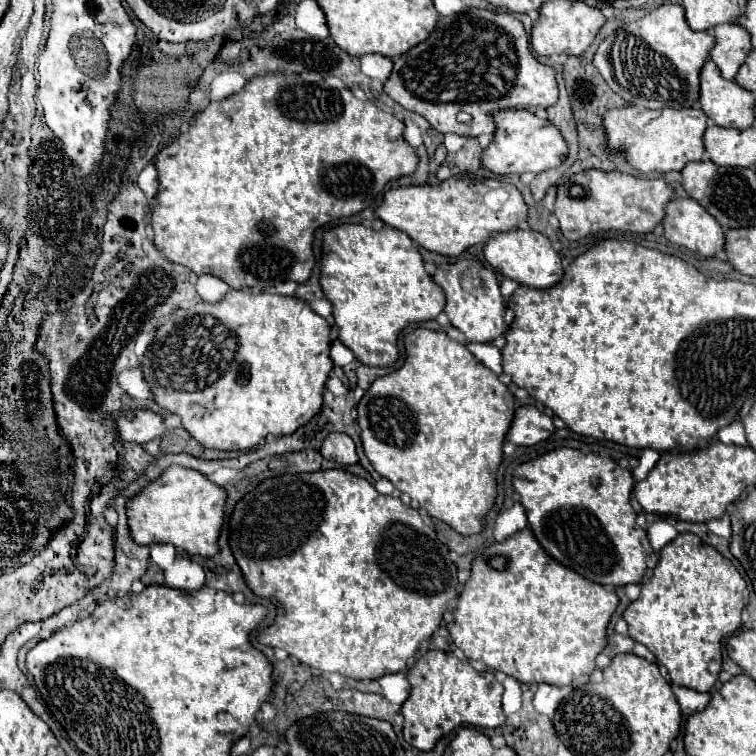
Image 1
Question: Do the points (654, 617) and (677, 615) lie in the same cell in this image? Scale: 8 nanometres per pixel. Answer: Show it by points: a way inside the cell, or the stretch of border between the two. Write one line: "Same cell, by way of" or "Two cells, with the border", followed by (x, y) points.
Same cell, by way of (666, 617)

